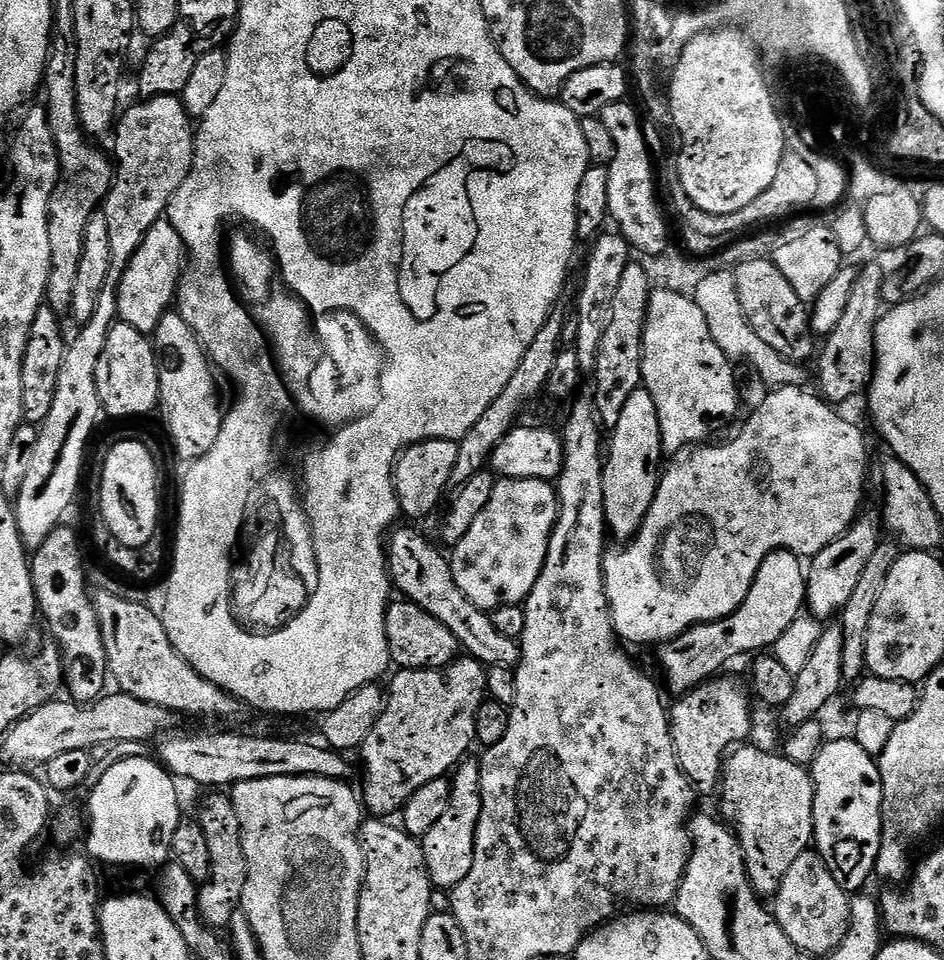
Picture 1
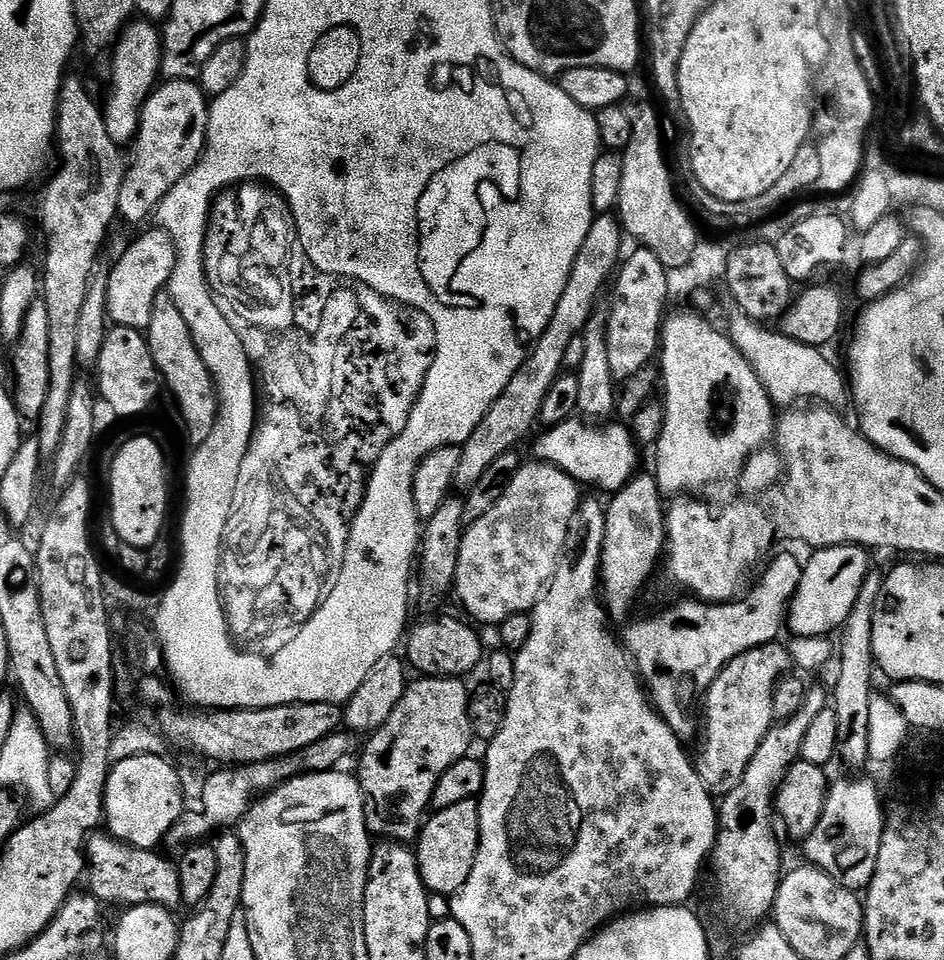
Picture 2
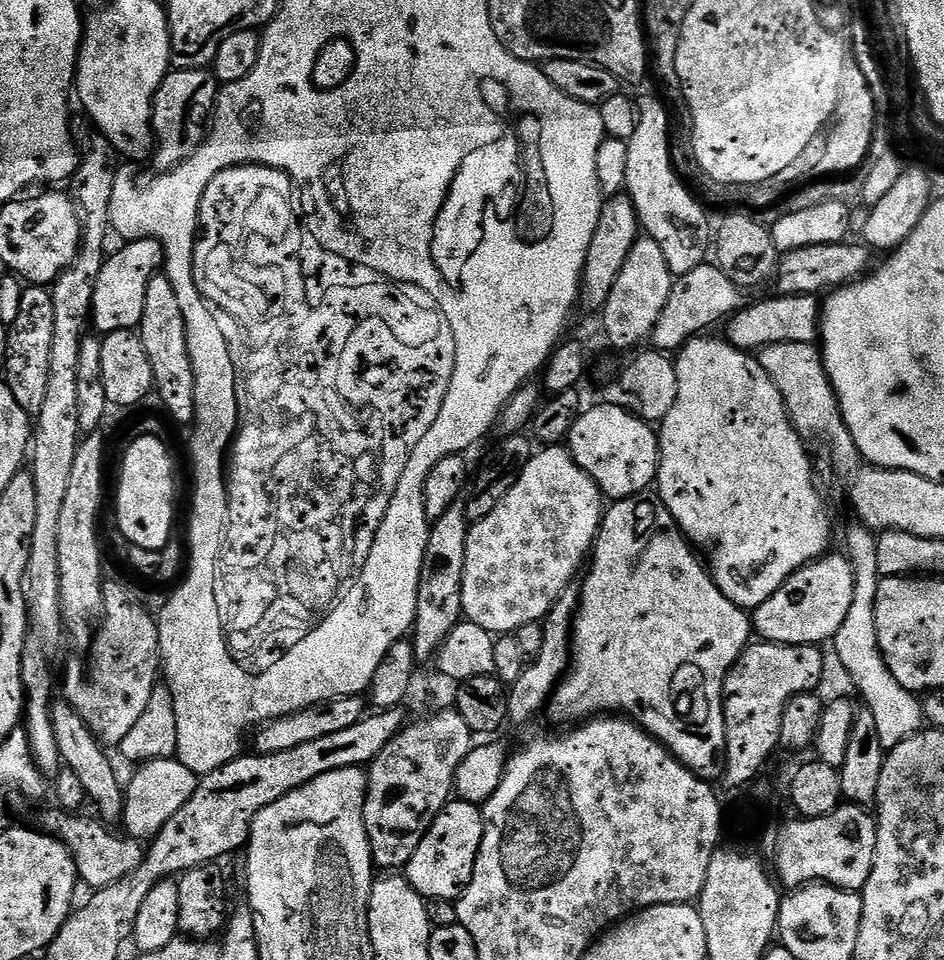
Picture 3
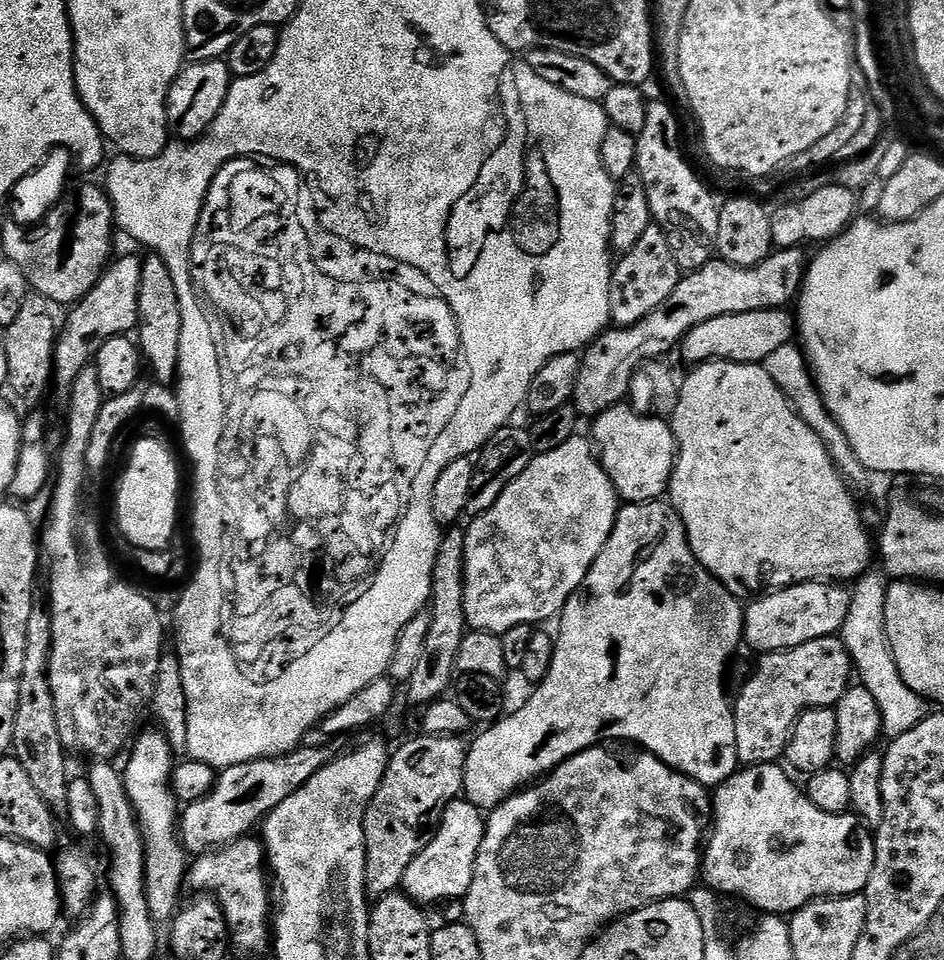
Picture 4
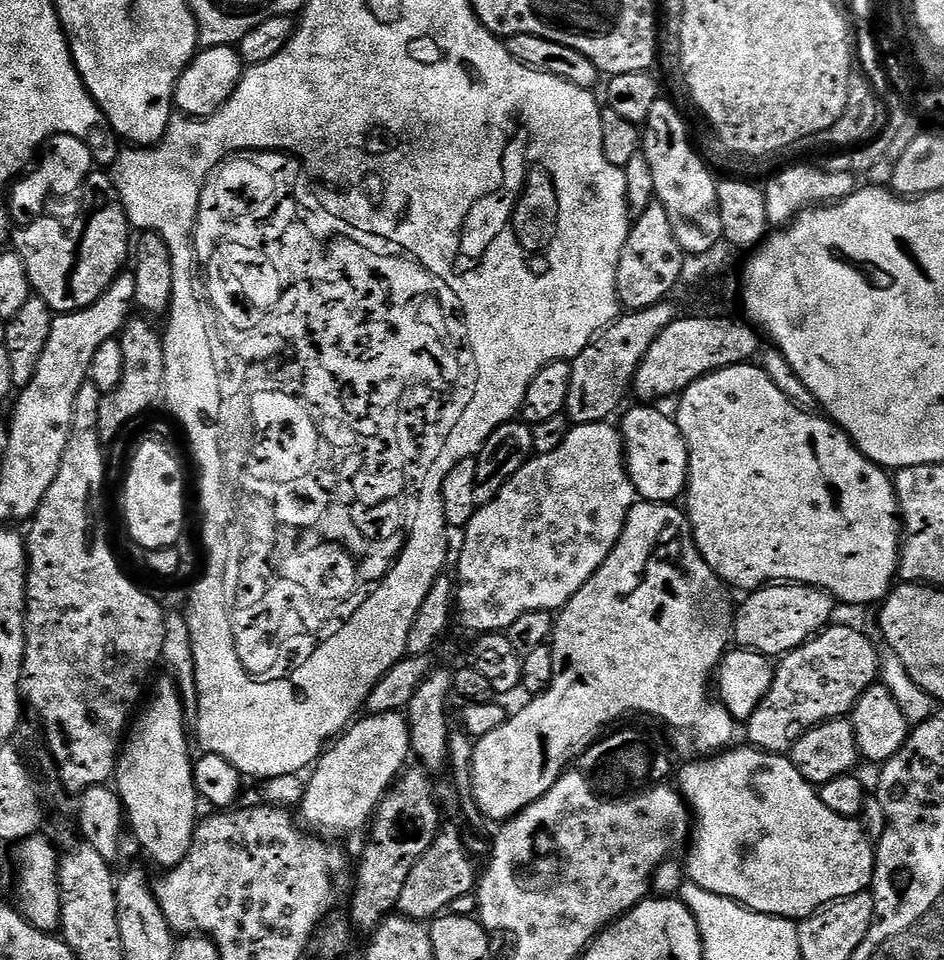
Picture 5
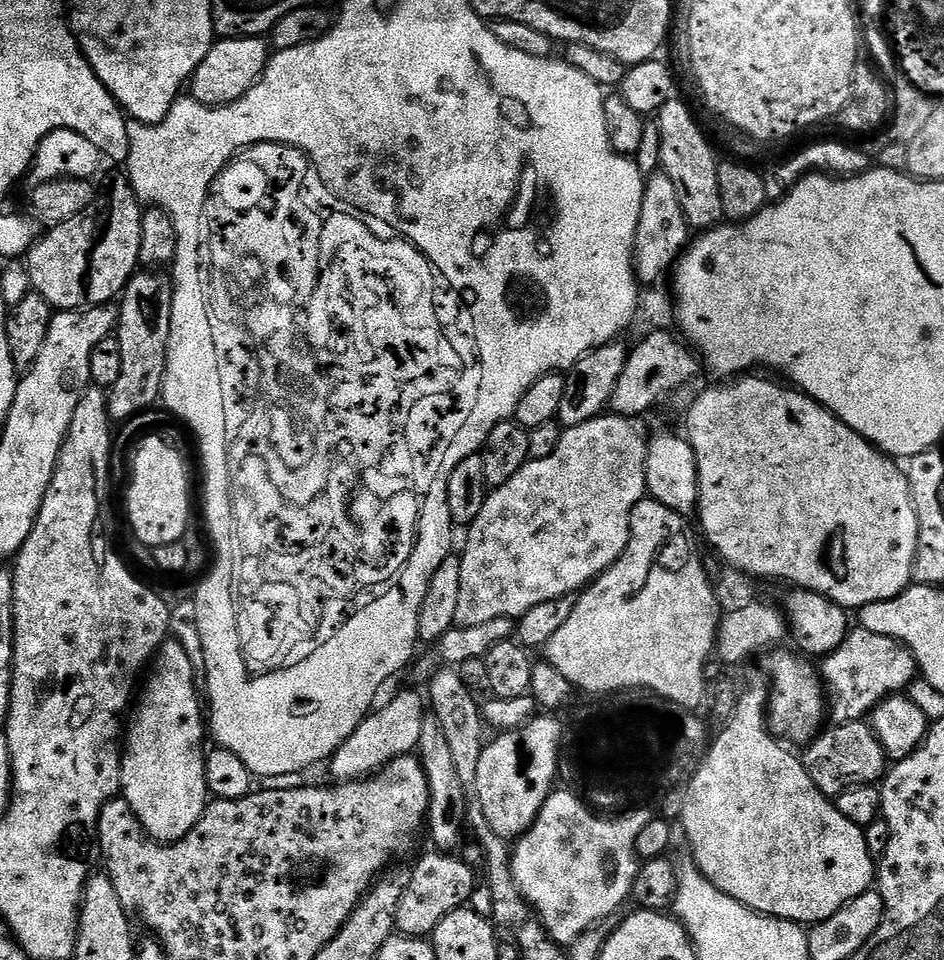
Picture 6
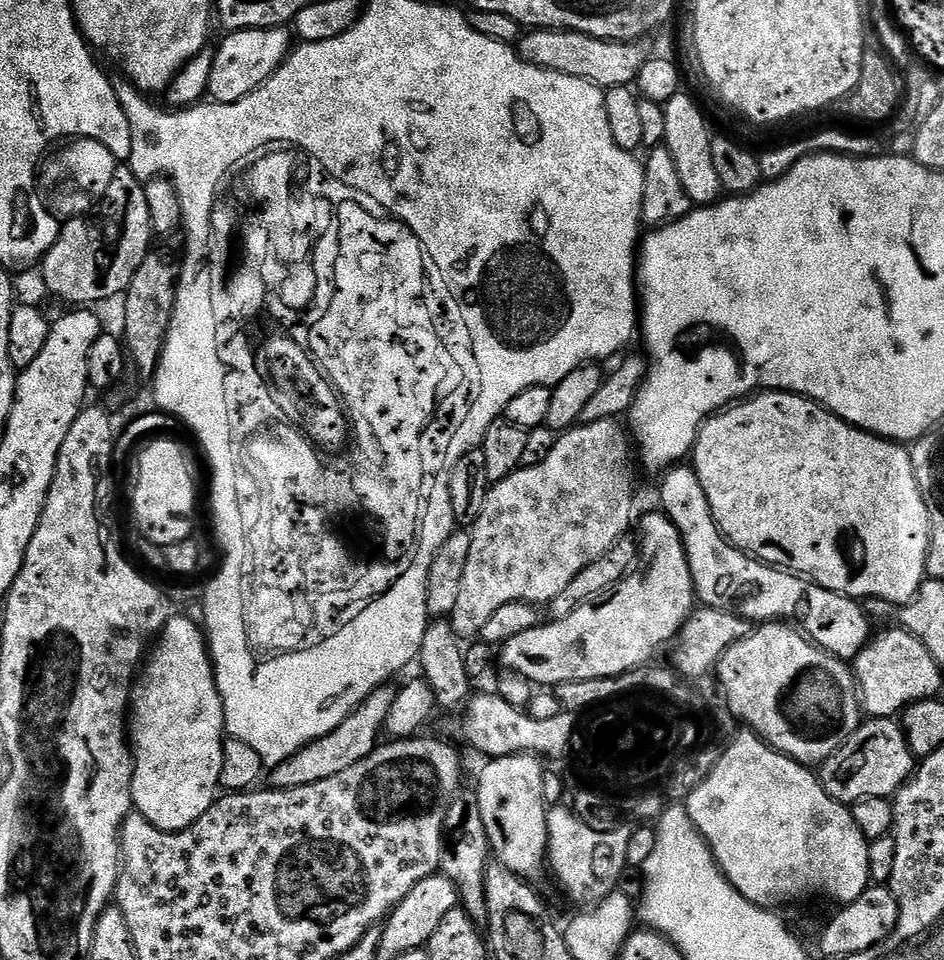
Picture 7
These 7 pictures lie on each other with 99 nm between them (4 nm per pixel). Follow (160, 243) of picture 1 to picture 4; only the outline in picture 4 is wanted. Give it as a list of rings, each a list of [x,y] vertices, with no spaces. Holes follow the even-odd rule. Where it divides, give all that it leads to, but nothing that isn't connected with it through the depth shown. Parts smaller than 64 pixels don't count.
[[[120,256],[109,263],[98,282],[71,309],[68,321],[63,321],[56,338],[54,354],[54,380],[64,390],[71,388],[74,378],[95,361],[98,350],[102,350],[110,338],[131,333],[138,322],[138,294],[142,286],[143,259],[136,256]]]

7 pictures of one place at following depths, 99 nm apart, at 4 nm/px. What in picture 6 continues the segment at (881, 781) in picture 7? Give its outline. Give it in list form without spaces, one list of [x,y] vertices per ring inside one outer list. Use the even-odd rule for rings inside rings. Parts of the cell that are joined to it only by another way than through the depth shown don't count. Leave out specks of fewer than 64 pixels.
[[[851,720],[849,724],[838,724],[821,731],[820,735],[803,749],[802,759],[804,769],[810,774],[814,786],[818,786],[822,795],[829,798],[835,798],[838,794],[842,794],[854,786],[876,784],[886,772],[886,757],[882,746],[874,734],[871,723],[864,720]]]

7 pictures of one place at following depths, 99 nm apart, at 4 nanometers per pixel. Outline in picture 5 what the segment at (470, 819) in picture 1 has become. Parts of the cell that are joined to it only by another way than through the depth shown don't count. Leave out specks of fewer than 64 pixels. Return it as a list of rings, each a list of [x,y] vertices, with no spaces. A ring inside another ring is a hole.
[[[441,831],[435,842],[418,858],[414,870],[410,870],[410,878],[406,878],[406,886],[402,886],[402,898],[398,909],[399,915],[408,916],[412,920],[431,922],[437,916],[447,913],[455,900],[471,893],[478,884],[478,872],[472,869],[468,861],[468,852],[464,849],[464,840],[456,832]]]

